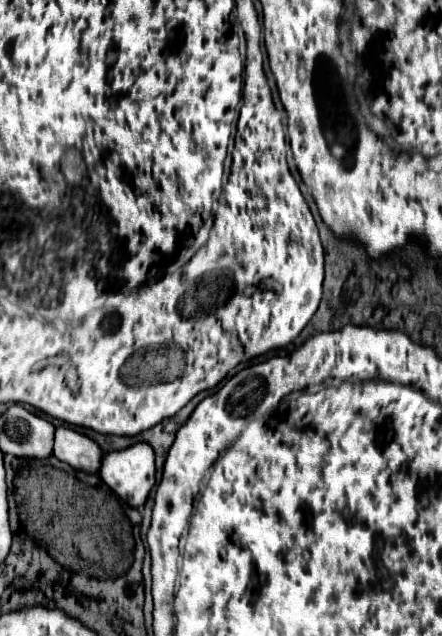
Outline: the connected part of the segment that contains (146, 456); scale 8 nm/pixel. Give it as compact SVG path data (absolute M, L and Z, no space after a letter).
M136 443L108 453L102 461L100 477L130 507L142 507L156 483L154 449L148 443Z

